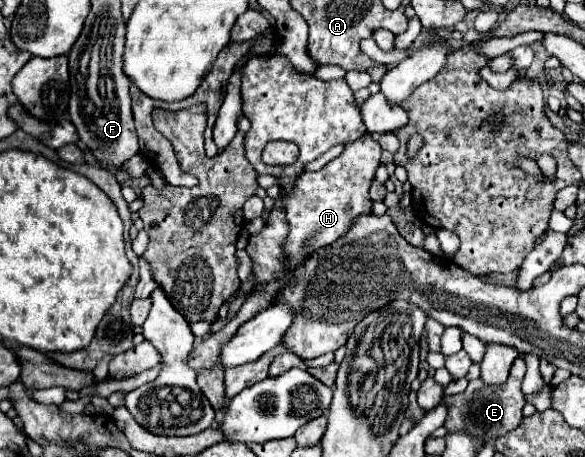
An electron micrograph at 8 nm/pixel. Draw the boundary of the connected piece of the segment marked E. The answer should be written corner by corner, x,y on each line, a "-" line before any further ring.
521,357
515,359
509,379
505,381
505,385
501,385
501,389
489,389
485,387
485,383
481,379
469,381
469,387
453,397
447,397
445,401
449,401
449,417
445,421
447,431
457,431
457,429
465,429
469,433
473,433
475,437
481,437
483,441
489,441
493,437
499,437
511,429
515,429
523,415
521,409
525,405
525,397
521,393
521,381
525,375
525,361

